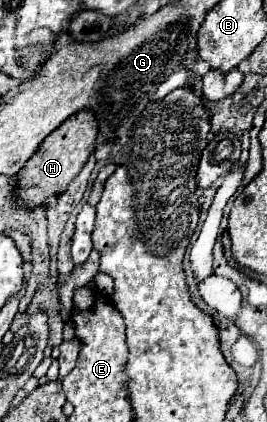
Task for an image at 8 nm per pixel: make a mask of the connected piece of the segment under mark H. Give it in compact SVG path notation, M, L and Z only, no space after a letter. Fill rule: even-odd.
M79 110L77 114L67 118L55 132L49 134L49 138L35 152L35 156L31 156L29 162L23 166L23 170L17 174L19 204L25 208L35 208L41 204L45 206L51 196L63 192L85 166L89 154L95 148L95 138L97 138L97 120L91 110Z

